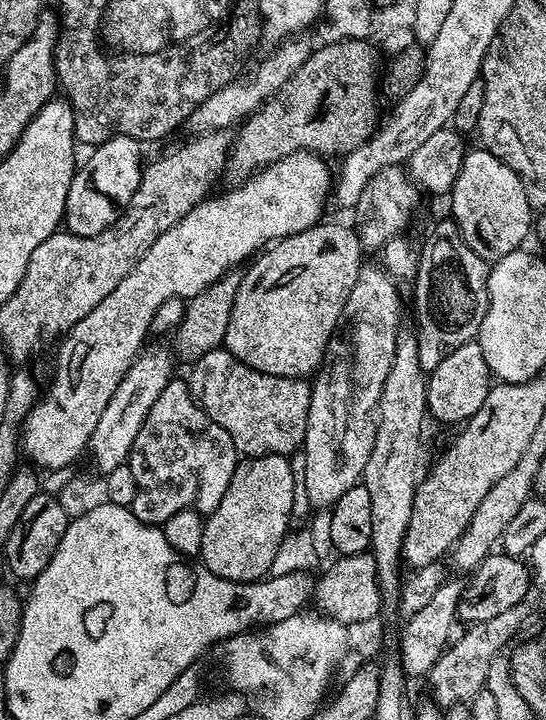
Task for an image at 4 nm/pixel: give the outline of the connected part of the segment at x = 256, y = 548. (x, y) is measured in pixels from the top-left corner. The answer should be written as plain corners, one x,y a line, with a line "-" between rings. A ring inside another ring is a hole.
254,456
239,461
215,510
207,513
199,563
227,580
251,584
267,577
274,554
293,523
294,486
298,478
286,456

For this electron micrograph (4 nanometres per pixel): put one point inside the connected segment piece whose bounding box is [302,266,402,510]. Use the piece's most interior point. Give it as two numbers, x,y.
340,428

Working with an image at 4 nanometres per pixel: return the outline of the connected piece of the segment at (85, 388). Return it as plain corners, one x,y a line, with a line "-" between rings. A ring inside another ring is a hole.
304,151
295,152
278,162
268,164
255,176
248,177
242,184
229,187
225,196
209,195
200,204
196,204
182,217
82,318
73,328
63,333
60,345
56,348
56,365
52,368
52,381
48,389
43,389
35,406
28,411
28,417
22,425
22,452
33,460
35,467
64,468
72,464
80,455
85,455
90,438
94,434
94,426
98,426
98,418
102,418
102,410
110,402
114,390
122,382
122,378
130,370
133,360
145,347
144,338
152,331
151,320
162,302
175,296
191,298
206,290
214,282
218,282
226,273
233,271
236,264
243,265
249,258
255,257
261,250
273,245
277,240
290,234
298,234
307,228
321,223
324,207
328,204
328,191
334,188
334,172
328,169
327,159
323,155

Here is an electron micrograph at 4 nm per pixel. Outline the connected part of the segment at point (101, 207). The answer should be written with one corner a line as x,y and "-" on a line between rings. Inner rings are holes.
111,136
106,142
95,145
88,157
83,157
82,163
77,167
74,178
68,187
66,194
66,206
64,207
63,227
76,236
93,236
102,234
128,207
130,198
134,198
134,190
138,190
142,175
142,163
140,164
141,141
129,136

